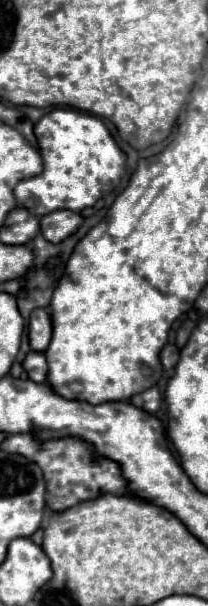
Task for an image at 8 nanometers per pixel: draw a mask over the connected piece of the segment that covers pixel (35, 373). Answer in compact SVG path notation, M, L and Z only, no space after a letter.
M29 352L25 362L23 362L23 368L27 370L27 374L33 382L47 382L49 366L47 366L43 352Z

